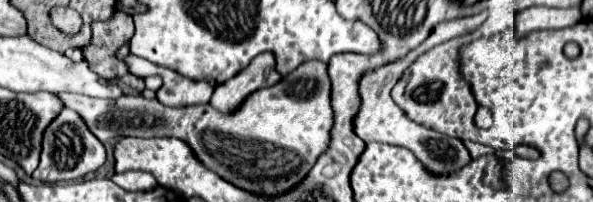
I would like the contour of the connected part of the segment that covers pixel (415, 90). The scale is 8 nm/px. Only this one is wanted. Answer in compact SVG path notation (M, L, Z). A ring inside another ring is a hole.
M490 16L476 32L452 38L444 44L434 46L432 50L424 52L410 68L404 72L404 76L398 80L398 84L392 88L394 102L410 116L410 120L432 128L436 132L460 138L460 140L472 140L480 144L490 144L488 130L482 130L474 122L474 114L478 110L478 102L472 96L472 88L468 80L462 76L462 64L460 64L460 48L472 40L478 40L482 36L492 36L496 32L502 32L510 28L512 22L506 22L502 16Z

